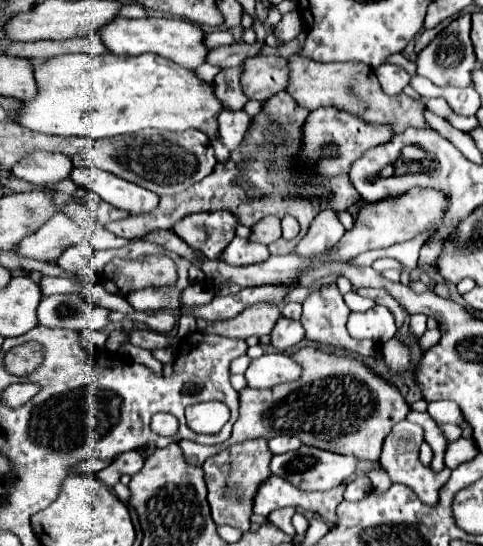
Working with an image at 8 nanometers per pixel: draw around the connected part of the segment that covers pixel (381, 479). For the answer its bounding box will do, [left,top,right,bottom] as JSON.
[369,469,391,493]

